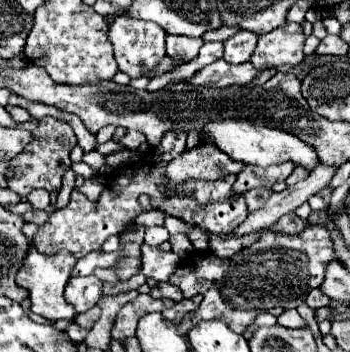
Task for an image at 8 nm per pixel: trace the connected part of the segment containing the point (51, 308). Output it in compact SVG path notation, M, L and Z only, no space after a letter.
M33 243L25 255L25 263L17 275L17 285L27 289L29 291L29 299L31 299L31 311L37 313L37 315L43 315L45 319L51 319L51 321L57 321L57 319L67 319L67 321L73 321L75 317L75 309L65 301L63 297L63 289L71 277L71 269L75 267L77 259L67 253L67 251L59 251L57 255L53 257L47 257L47 255L41 255Z

